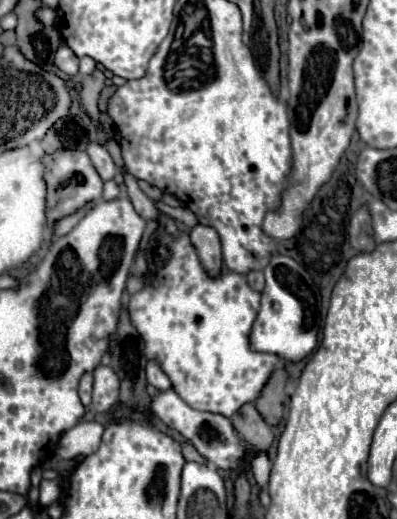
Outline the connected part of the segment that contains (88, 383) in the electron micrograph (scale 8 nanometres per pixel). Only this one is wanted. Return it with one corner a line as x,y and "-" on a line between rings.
83,373
81,381
79,381
79,397
81,397
81,403
85,407
91,405
91,389
93,389
93,375
91,373

